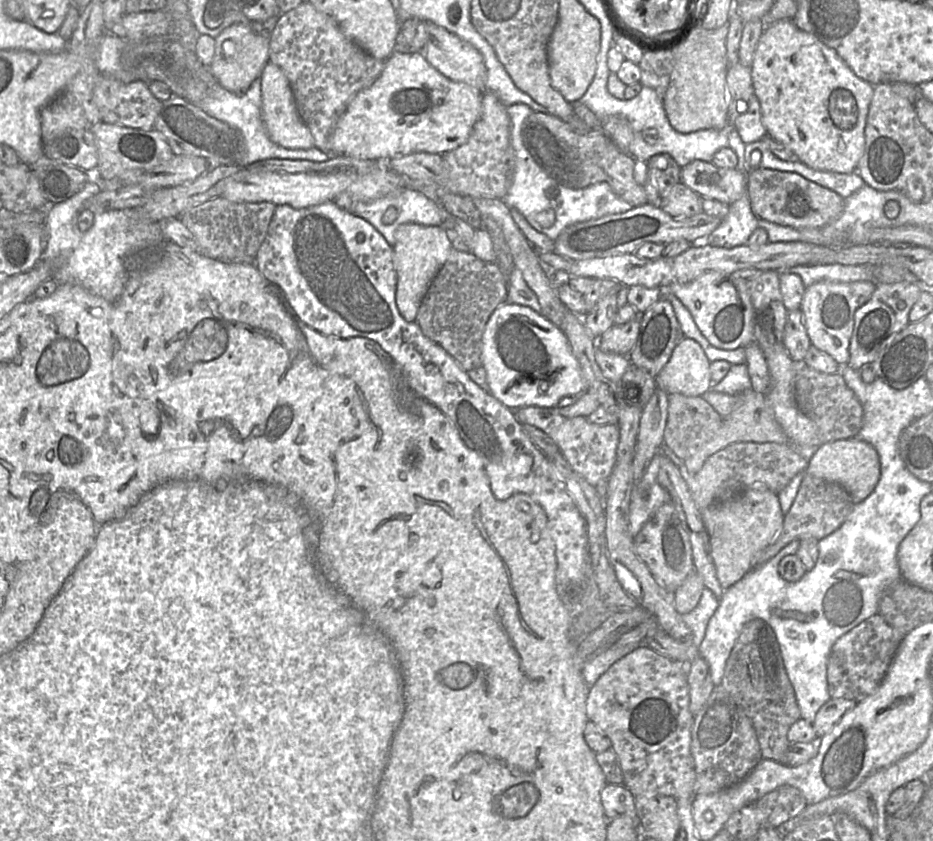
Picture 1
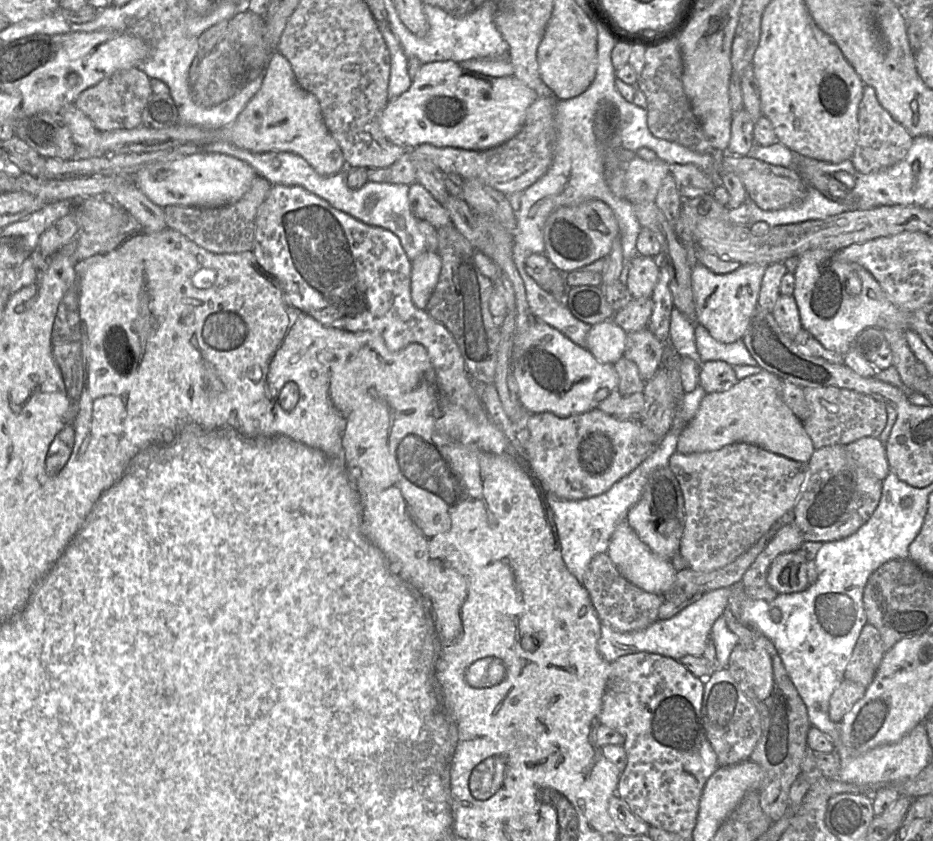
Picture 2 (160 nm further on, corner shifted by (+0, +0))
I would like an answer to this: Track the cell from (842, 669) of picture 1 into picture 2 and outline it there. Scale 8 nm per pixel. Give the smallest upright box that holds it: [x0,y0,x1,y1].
[844,623,885,688]

